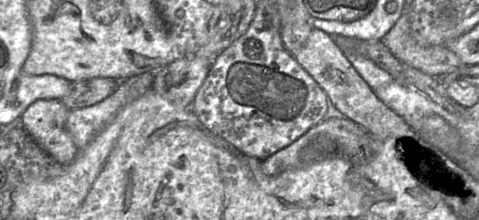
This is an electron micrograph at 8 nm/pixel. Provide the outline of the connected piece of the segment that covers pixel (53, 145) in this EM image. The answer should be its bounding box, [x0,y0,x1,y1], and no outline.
[22,99,79,165]

